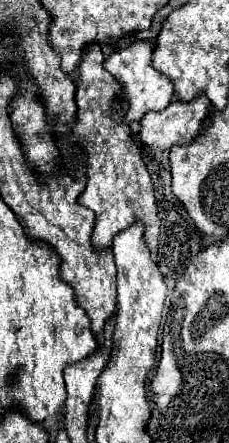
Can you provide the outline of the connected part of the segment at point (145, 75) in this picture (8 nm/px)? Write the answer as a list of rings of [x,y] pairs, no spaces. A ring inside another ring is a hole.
[[[133,41],[121,49],[117,49],[107,61],[105,61],[105,67],[111,75],[115,75],[121,85],[123,85],[123,97],[127,99],[129,107],[127,111],[123,113],[123,121],[125,123],[131,123],[131,121],[139,121],[147,111],[163,111],[169,101],[173,99],[175,95],[175,89],[173,89],[173,83],[159,71],[153,69],[153,41]]]

